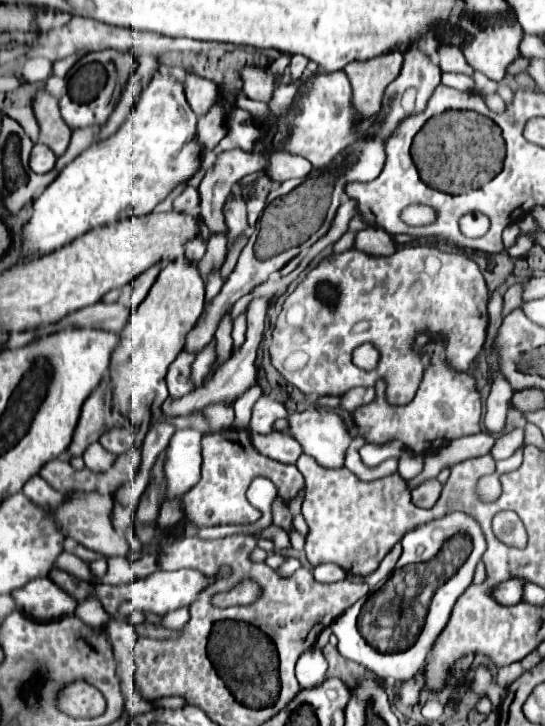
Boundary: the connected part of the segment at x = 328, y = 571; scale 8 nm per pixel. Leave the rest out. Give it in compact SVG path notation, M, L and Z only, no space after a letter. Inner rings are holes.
M320 564L316 566L316 578L320 582L336 582L346 578L346 572L338 564Z

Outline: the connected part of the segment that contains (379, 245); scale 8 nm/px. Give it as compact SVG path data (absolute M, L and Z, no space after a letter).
M370 226L359 231L354 240L354 247L364 250L372 256L388 256L396 250L396 242L392 236L379 226Z

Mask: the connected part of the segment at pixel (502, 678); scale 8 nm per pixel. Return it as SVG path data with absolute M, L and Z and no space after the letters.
M520 662L508 664L508 666L504 666L504 668L498 670L498 684L500 684L502 688L508 688L522 672L524 672L524 668L520 666Z

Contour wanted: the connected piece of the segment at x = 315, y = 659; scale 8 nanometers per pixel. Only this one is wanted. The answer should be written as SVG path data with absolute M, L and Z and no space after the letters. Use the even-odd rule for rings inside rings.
M318 646L302 652L296 662L296 678L302 688L312 688L326 678L326 658Z

